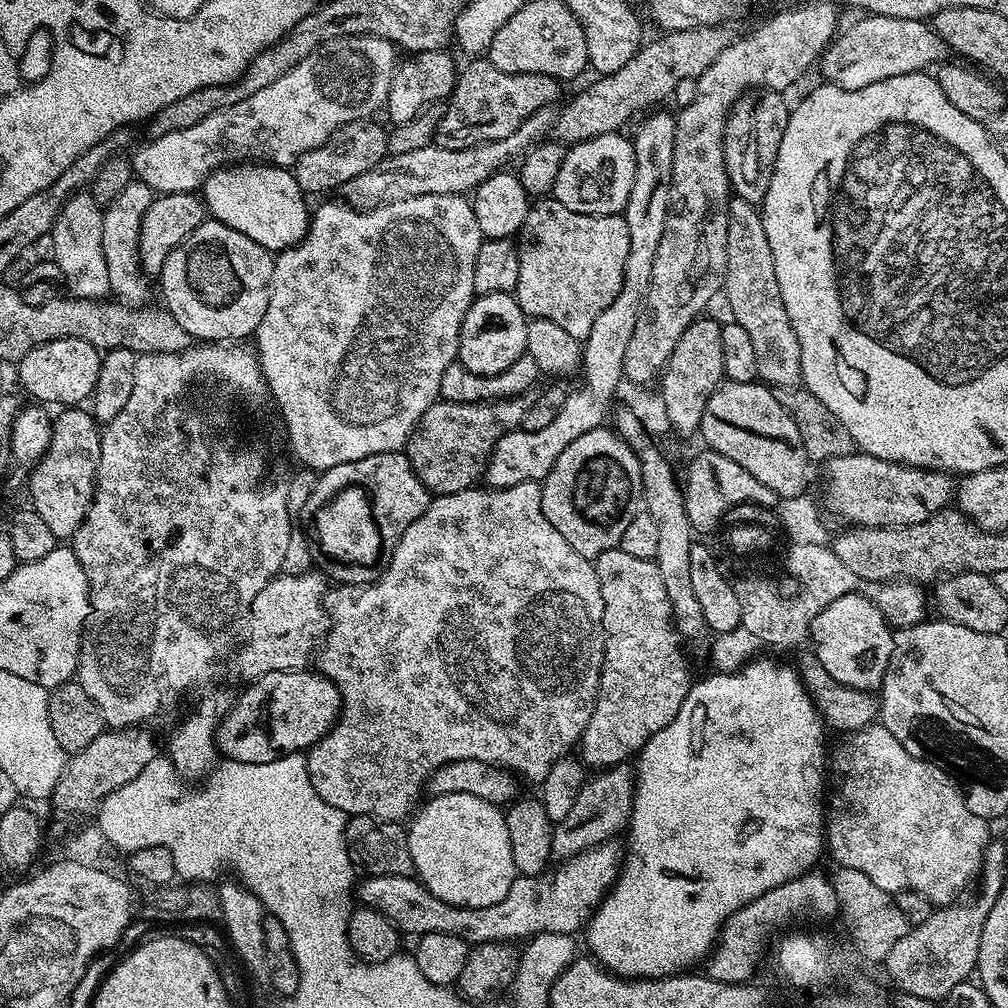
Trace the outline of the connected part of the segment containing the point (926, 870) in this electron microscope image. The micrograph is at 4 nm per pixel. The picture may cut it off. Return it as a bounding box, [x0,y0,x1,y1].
[826,722,990,906]

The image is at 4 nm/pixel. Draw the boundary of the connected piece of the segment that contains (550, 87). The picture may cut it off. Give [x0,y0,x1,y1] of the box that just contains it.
[434,58,562,150]

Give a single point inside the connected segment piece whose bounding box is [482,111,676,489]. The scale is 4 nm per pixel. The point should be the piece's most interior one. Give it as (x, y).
(520, 456)

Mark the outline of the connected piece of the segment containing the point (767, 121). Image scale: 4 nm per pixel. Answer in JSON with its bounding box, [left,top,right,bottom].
[724,90,790,206]

